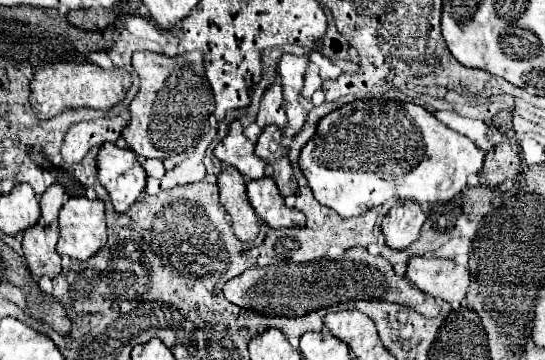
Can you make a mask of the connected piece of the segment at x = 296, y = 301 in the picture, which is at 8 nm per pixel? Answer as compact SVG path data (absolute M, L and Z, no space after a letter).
M353 247L335 260L323 258L323 260L313 260L313 262L305 262L305 264L273 264L273 266L265 266L265 268L249 268L241 276L227 280L223 286L223 294L231 304L237 304L245 310L253 310L261 316L297 318L297 316L305 316L305 314L311 314L317 310L335 310L335 302L337 302L337 308L339 308L339 302L343 302L345 308L351 308L351 304L355 304L355 300L373 300L373 298L413 308L427 318L437 316L439 314L437 300L433 296L427 296L419 288L415 288L415 284L411 284L407 280L407 276L395 274L393 266L379 266L385 262L389 262L389 260L385 260L383 256L373 256L363 247Z

